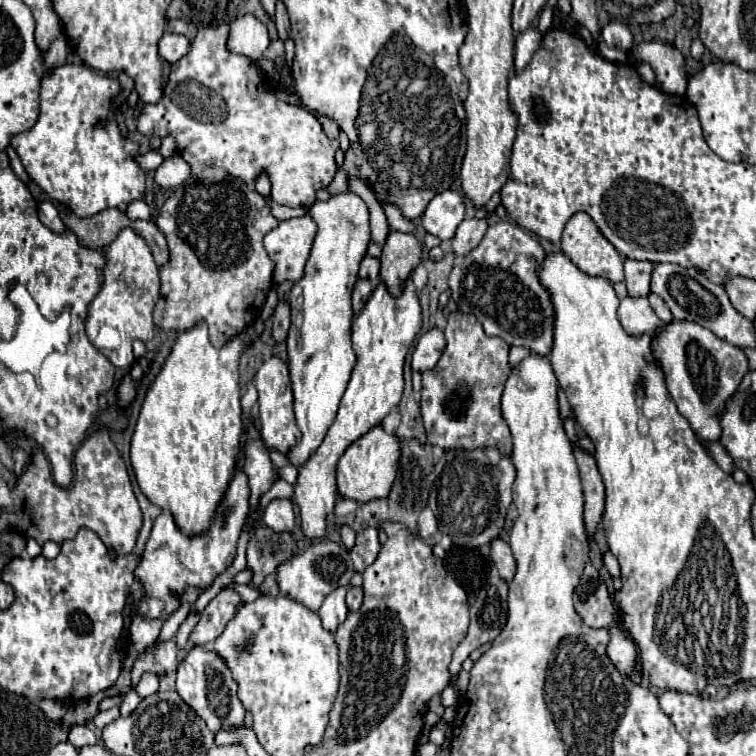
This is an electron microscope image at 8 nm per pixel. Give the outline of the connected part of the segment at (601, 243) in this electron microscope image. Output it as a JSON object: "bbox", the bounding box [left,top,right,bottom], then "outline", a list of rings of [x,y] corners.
{"bbox":[562,211,624,283],"outline":[[[584,211],[576,213],[570,217],[570,221],[566,223],[566,229],[562,233],[562,251],[570,257],[570,261],[584,271],[586,275],[592,277],[604,277],[612,283],[616,281],[624,281],[624,259],[622,255],[616,251],[616,247],[600,233],[598,225],[592,221],[592,217]]]}

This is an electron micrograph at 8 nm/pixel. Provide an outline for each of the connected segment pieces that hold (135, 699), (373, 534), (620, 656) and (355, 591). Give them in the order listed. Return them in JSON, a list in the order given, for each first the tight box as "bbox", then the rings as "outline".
[{"bbox":[120,689,142,717],"outline":[[[130,689],[130,691],[124,695],[122,703],[120,703],[120,713],[122,713],[124,717],[128,717],[128,715],[138,707],[140,701],[142,701],[142,697],[136,693],[136,689]]]},{"bbox":[350,527,380,573],"outline":[[[368,527],[368,529],[360,531],[358,537],[356,537],[356,545],[354,545],[354,549],[350,551],[354,569],[356,569],[358,573],[362,573],[362,571],[378,557],[378,551],[380,551],[378,529]]]},{"bbox":[606,627,638,675],"outline":[[[620,627],[610,629],[610,643],[606,651],[608,651],[610,661],[616,665],[616,669],[620,669],[620,673],[624,675],[632,673],[636,665],[636,655],[638,655],[636,645]]]},{"bbox":[346,587,362,611],"outline":[[[348,587],[348,593],[346,593],[346,603],[348,603],[348,609],[350,611],[356,611],[360,605],[362,605],[362,587]]]}]

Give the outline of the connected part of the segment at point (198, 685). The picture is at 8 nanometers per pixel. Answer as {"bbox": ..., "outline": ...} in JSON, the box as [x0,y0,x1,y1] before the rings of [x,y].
{"bbox":[176,645,246,733],"outline":[[[194,645],[178,665],[176,691],[180,693],[182,701],[192,707],[214,733],[220,729],[232,729],[232,725],[240,725],[240,721],[244,721],[246,709],[238,699],[238,685],[232,679],[226,661],[216,651]]]}

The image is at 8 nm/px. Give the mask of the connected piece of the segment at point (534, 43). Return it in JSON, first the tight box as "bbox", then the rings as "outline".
{"bbox":[514,29,542,71],"outline":[[[528,29],[528,33],[524,33],[524,37],[516,39],[516,47],[514,47],[514,71],[524,71],[534,55],[534,51],[538,49],[542,41],[542,35],[538,29]]]}

